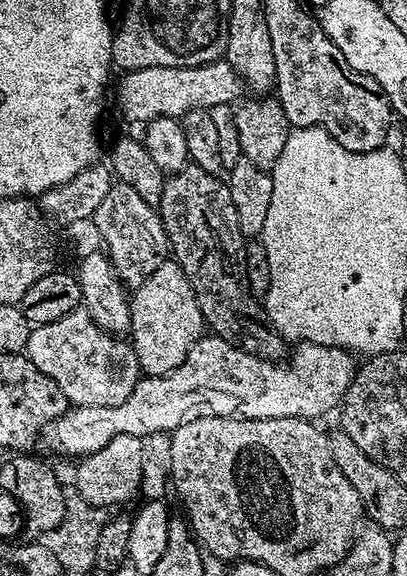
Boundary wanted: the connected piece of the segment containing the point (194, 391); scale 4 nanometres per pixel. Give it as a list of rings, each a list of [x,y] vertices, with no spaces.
[[[204,335],[173,371],[160,377],[140,376],[125,403],[113,407],[76,405],[59,417],[59,445],[96,453],[117,435],[150,438],[150,433],[170,435],[177,427],[202,417],[319,419],[343,400],[355,378],[357,361],[346,349],[299,343],[291,353],[291,365],[268,360],[258,352],[246,353],[216,335]]]

